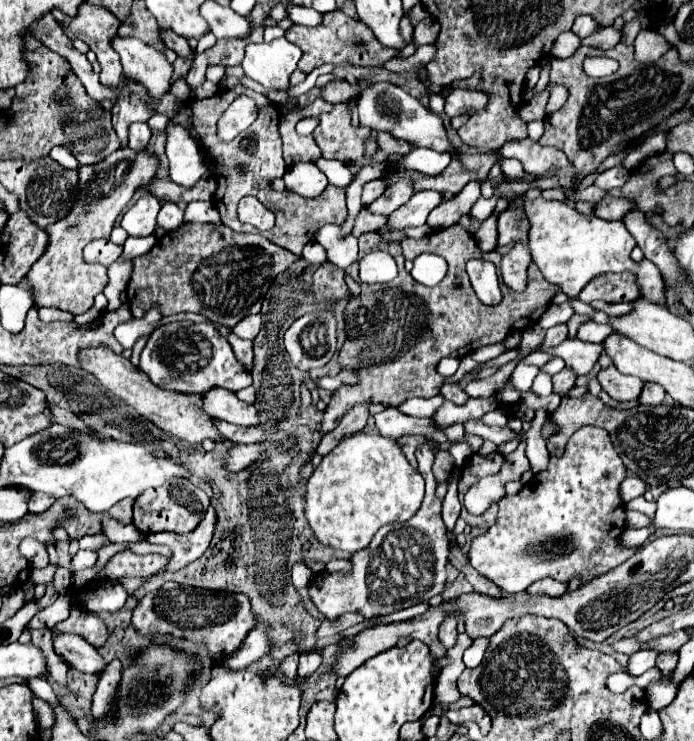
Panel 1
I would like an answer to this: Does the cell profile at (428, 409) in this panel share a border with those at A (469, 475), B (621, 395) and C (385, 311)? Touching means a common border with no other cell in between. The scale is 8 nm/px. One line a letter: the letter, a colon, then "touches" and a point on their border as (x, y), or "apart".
A: apart
B: apart
C: touches (418, 397)

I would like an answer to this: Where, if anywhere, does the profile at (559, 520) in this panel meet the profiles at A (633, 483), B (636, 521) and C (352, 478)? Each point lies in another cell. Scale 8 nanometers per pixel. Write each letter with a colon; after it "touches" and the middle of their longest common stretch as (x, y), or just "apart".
A: touches (619, 492)
B: touches (624, 517)
C: apart

